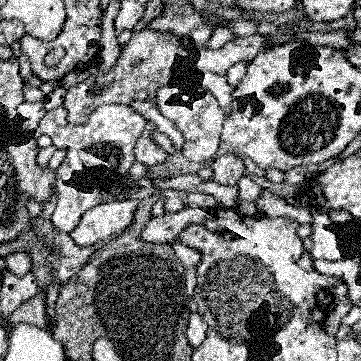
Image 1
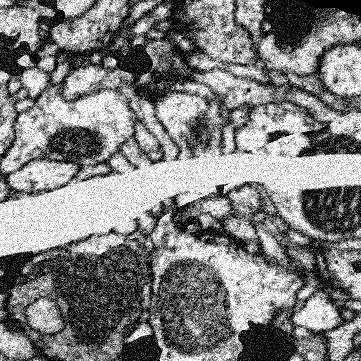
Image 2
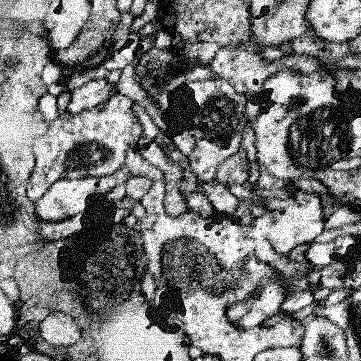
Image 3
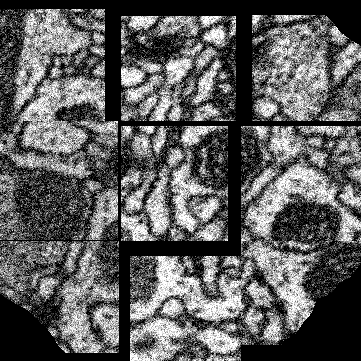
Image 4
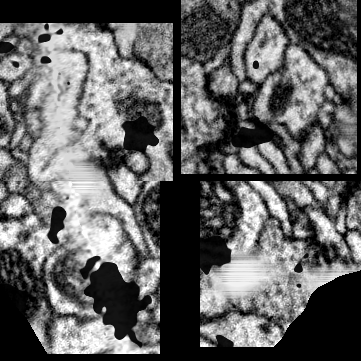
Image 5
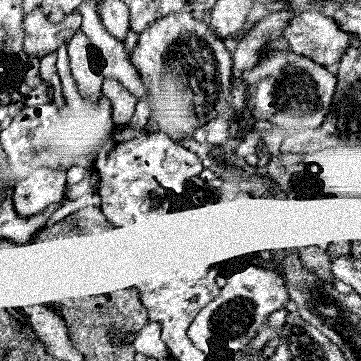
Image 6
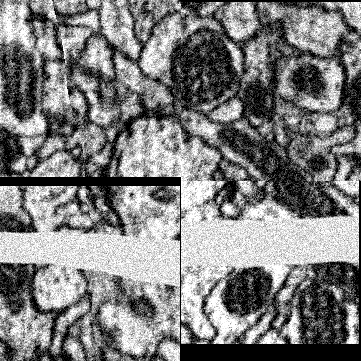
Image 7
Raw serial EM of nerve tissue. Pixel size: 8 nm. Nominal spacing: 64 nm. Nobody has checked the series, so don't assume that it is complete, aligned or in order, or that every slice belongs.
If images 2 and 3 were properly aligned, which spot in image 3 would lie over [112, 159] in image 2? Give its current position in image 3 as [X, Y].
[134, 162]

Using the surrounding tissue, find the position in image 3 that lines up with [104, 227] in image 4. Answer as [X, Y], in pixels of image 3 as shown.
[155, 251]

